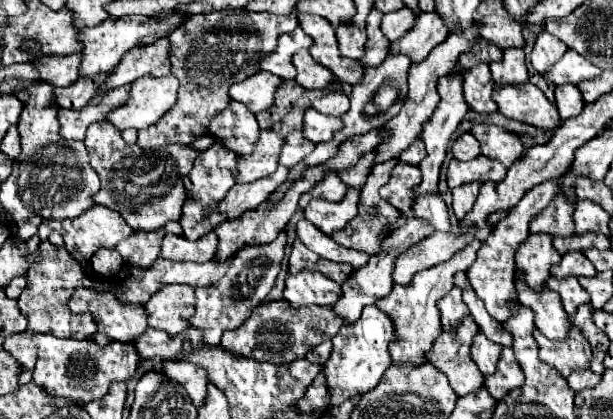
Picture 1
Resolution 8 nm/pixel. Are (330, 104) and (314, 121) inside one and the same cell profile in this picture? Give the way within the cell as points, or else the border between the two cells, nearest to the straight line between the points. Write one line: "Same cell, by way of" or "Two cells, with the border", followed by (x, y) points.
Two cells, with the border (312, 108), (319, 111), (319, 113), (324, 113), (328, 116), (341, 118)

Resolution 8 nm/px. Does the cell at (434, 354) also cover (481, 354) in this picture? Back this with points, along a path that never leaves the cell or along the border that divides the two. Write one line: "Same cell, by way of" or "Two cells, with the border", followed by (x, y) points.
Two cells, with the border (480, 330), (473, 339), (470, 356), (484, 376)

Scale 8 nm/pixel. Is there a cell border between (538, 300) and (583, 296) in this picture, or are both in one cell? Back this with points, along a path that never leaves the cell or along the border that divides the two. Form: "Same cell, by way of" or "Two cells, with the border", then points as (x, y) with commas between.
Two cells, with the border (546, 286), (560, 295), (565, 313), (572, 318)

